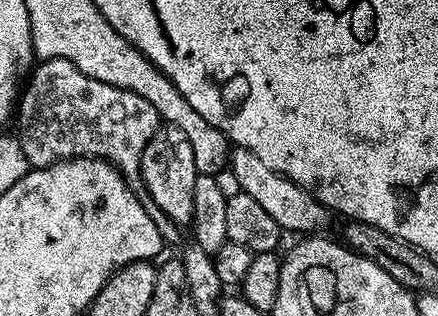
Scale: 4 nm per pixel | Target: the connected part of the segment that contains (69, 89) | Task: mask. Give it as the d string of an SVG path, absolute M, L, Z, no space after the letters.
M50 59L31 70L18 98L19 113L18 138L28 162L53 165L71 157L101 157L115 165L128 186L141 188L140 160L150 139L146 123L159 122L154 103L146 103L142 95L90 79L68 59Z

